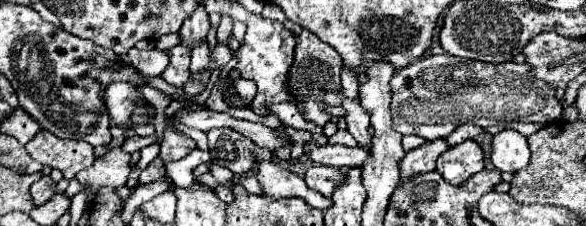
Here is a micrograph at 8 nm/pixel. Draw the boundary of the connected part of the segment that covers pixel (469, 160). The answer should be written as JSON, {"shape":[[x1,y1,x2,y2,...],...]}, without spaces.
{"shape":[[465,140,449,148,437,160,437,172,449,184,461,184,483,168,483,148,475,140]]}

